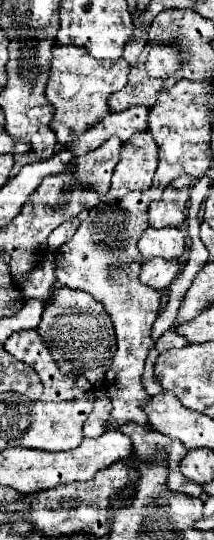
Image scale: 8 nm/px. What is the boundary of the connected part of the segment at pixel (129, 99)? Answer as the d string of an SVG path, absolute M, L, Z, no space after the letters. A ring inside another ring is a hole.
M142 58L130 68L128 74L128 84L120 90L114 92L108 100L110 112L122 112L128 110L130 106L148 106L152 108L156 102L156 94L160 88L160 80L158 78L150 78L144 70L144 62Z

